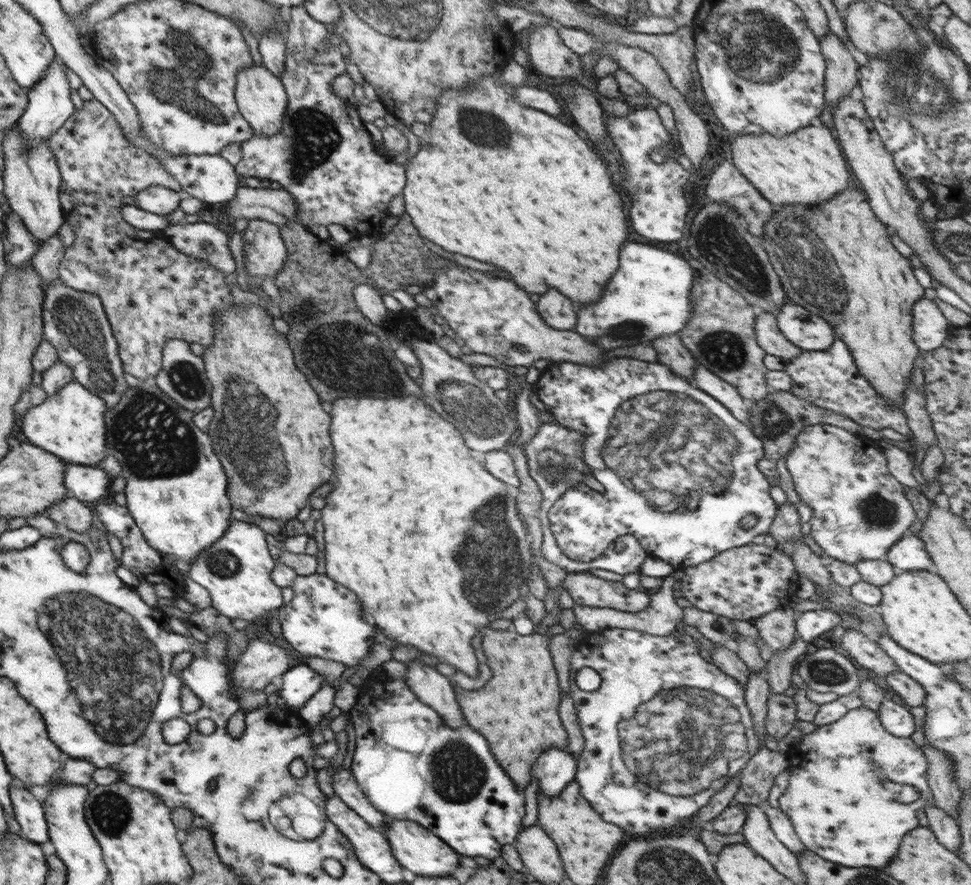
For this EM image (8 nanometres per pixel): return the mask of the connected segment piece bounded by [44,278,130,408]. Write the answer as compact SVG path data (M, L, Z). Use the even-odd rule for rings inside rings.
M56 278L56 282L45 289L44 338L56 348L60 362L74 372L73 380L103 397L105 403L114 408L130 385L124 379L124 366L110 324L104 310L102 314L98 310L102 310L100 296L70 288Z

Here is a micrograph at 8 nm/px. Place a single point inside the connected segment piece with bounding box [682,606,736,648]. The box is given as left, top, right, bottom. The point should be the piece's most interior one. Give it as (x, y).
(720, 630)

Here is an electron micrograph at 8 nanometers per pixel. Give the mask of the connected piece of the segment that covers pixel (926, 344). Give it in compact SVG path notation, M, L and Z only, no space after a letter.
M925 297L912 308L912 339L922 351L940 348L952 326L942 314L938 305Z

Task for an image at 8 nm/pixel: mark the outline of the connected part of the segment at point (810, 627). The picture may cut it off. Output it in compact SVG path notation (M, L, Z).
M828 607L822 610L810 610L800 614L795 622L797 636L804 642L809 643L829 630L834 630L835 626L845 625L843 617Z

